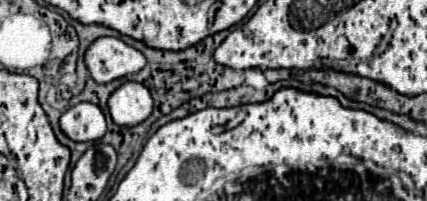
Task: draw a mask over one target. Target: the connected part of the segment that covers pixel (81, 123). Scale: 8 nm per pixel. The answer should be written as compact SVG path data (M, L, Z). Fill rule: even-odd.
M78 103L60 117L60 129L72 141L98 141L106 133L106 119L98 105Z

